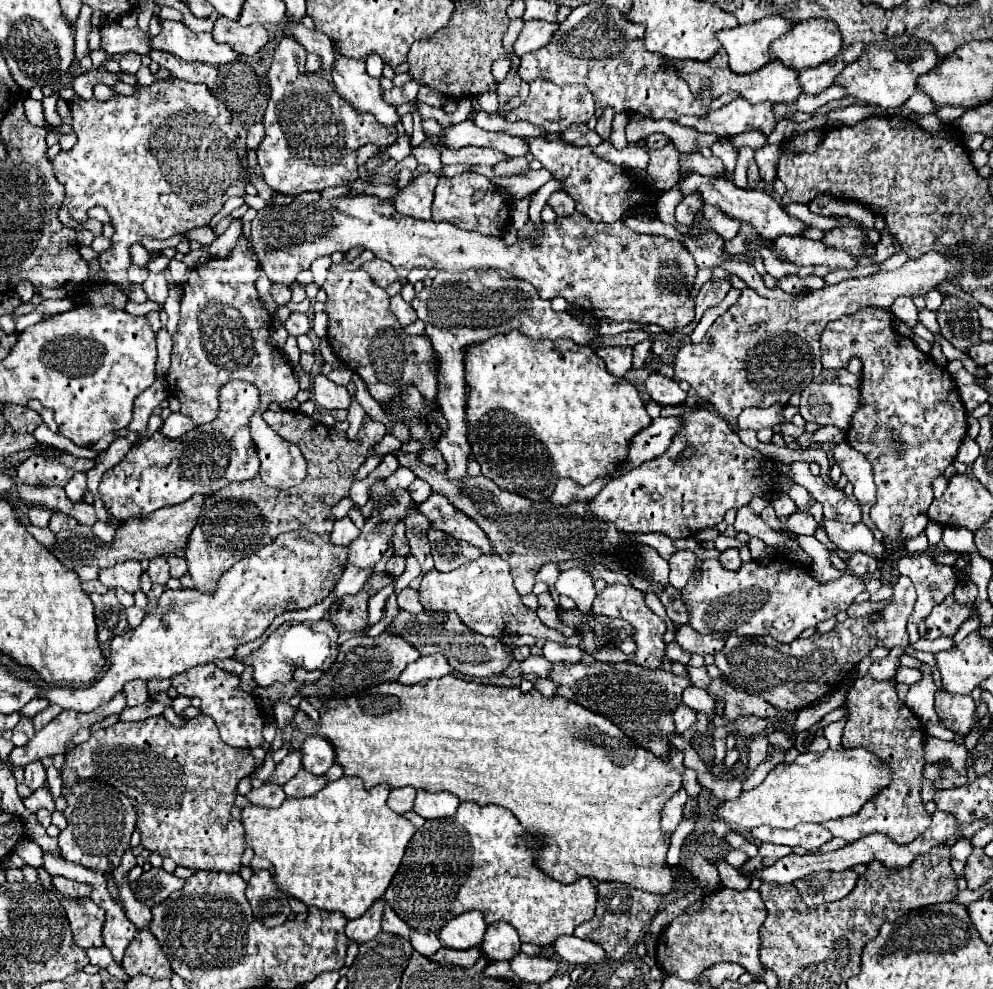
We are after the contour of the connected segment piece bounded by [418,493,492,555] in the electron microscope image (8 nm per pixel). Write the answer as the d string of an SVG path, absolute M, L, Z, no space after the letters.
M432 493L430 499L418 507L418 511L430 521L430 525L434 529L440 529L444 533L450 533L456 539L462 539L462 541L468 541L468 543L480 547L484 551L484 555L492 553L486 533L482 533L482 529L470 517L466 517L462 511L458 513L456 507L440 493Z

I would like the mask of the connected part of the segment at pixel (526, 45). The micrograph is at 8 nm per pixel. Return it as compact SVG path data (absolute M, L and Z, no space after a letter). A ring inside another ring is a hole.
M524 21L524 27L520 31L520 37L514 45L516 55L522 57L524 53L530 53L534 49L540 49L542 45L550 43L550 37L554 35L554 29L558 29L558 23L546 23L546 21Z

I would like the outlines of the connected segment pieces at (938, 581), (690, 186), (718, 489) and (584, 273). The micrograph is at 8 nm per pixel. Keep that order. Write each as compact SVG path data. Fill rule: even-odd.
M928 553L900 557L896 567L898 567L898 573L910 577L910 581L916 587L918 599L916 599L912 615L908 617L908 621L916 625L922 619L926 619L932 607L942 603L944 597L950 595L954 587L958 585L954 569L948 565L938 565Z
M692 173L690 177L686 177L684 181L680 181L680 189L684 195L688 193L694 193L698 191L704 199L704 203L708 205L716 205L720 207L724 213L728 213L730 217L734 219L740 219L742 223L748 223L752 225L762 237L774 241L774 237L780 237L780 235L804 235L808 225L802 223L800 219L788 215L784 211L784 207L772 199L768 193L764 191L752 191L752 189L738 189L734 187L732 181L728 181L726 177L704 177L704 175L698 175L698 173Z
M700 409L682 415L682 419L684 427L664 455L610 479L590 501L590 511L596 517L614 523L626 533L662 533L670 539L682 539L716 527L726 511L740 509L754 497L770 499L774 495L776 481L770 475L774 469L772 459L744 445L718 413ZM686 447L695 450L687 459L682 457Z
M374 195L358 197L338 197L338 199L320 199L314 203L290 203L264 207L252 221L252 247L258 255L260 267L266 271L272 283L292 285L296 275L310 267L316 257L332 255L334 251L346 253L352 247L366 247L376 257L394 265L400 281L414 267L426 269L444 269L444 271L482 271L494 269L500 277L514 277L532 283L542 299L564 297L568 303L578 305L594 319L610 321L634 321L634 323L656 323L666 331L686 327L694 319L694 301L690 301L690 289L694 285L698 267L694 257L680 241L666 239L662 235L640 235L628 229L622 221L616 223L594 223L580 213L568 217L558 217L552 223L544 223L540 229L534 229L530 237L506 245L502 237L482 235L476 231L464 231L446 221L418 221L396 213L390 201L382 201Z

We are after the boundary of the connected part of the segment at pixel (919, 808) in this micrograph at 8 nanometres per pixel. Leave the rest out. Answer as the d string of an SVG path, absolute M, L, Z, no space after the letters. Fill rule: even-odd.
M868 673L858 677L858 681L854 681L854 685L848 693L848 711L850 711L850 717L848 717L844 733L842 733L842 747L864 747L864 749L872 751L874 755L878 755L892 767L894 781L890 783L890 789L884 789L878 797L874 797L872 801L866 803L866 829L850 829L850 831L830 829L830 831L834 837L842 837L846 843L858 841L858 839L862 839L862 835L866 837L870 833L884 833L898 845L906 845L906 843L914 841L916 837L920 837L930 827L930 815L926 813L922 797L920 797L922 779L924 779L924 763L926 763L924 761L922 721L904 705L904 701L898 699L898 695L892 687L892 681L874 681L872 677L868 677Z

